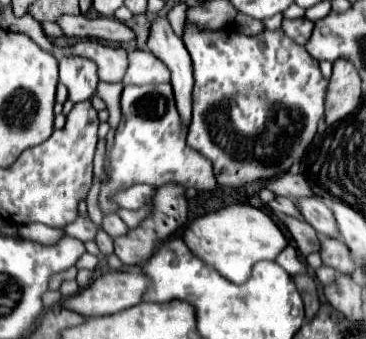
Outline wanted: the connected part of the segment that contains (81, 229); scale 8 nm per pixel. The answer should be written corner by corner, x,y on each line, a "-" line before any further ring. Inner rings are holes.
78,215
78,219
70,225
64,227
66,235
70,237
76,237
76,239
82,239
82,241
90,241
96,237
98,233
98,225
88,217
88,215

